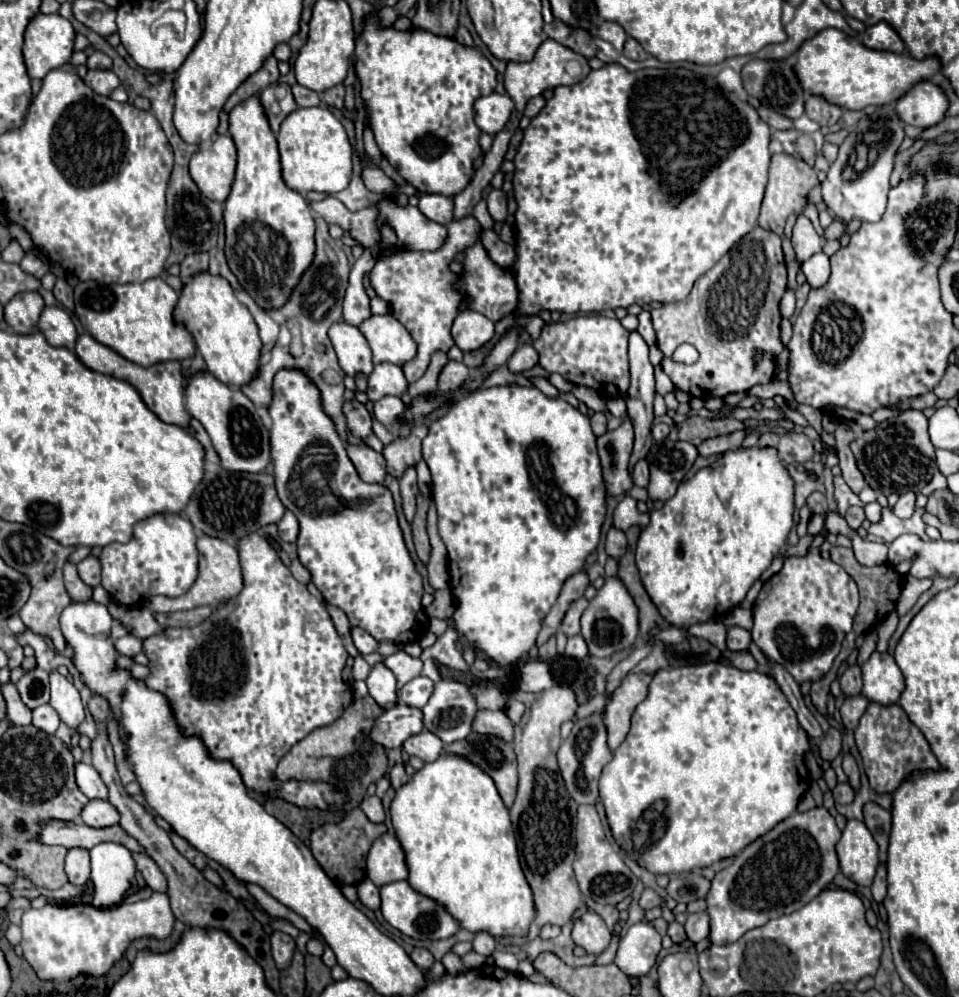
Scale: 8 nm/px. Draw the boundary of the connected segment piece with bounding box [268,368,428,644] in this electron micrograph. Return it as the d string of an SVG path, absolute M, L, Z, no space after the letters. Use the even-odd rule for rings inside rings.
M282 368L272 382L272 402L268 408L272 418L270 456L274 464L274 480L280 502L300 522L298 558L310 570L314 586L324 594L326 602L344 610L350 624L366 630L376 640L392 640L396 644L414 642L428 630L428 618L420 604L424 594L422 578L404 546L398 526L392 494L382 484L366 484L360 480L352 460L344 454L334 420L322 408L322 396L310 376L300 368ZM320 440L320 452L304 452L308 444Z

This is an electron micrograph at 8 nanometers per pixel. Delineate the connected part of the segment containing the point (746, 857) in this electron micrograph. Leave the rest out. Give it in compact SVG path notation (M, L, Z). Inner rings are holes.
M826 808L796 812L776 824L770 832L746 846L732 866L720 870L712 878L712 888L706 898L710 916L710 942L732 944L744 932L764 926L770 918L792 914L826 890L838 874L836 842L840 830ZM780 884L780 900L778 900Z

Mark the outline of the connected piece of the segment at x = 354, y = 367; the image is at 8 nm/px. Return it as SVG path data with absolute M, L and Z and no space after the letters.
M338 322L328 330L328 336L334 344L334 350L340 360L340 368L346 376L364 374L370 376L374 362L372 362L372 350L368 348L368 342L364 340L364 334L346 322Z

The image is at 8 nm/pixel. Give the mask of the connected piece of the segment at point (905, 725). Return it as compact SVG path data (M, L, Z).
M870 704L864 716L860 718L858 728L854 730L854 740L862 756L862 764L864 764L864 772L868 776L870 788L876 794L892 794L914 772L938 770L940 766L922 732L908 720L906 712L898 704L892 704L892 706Z

